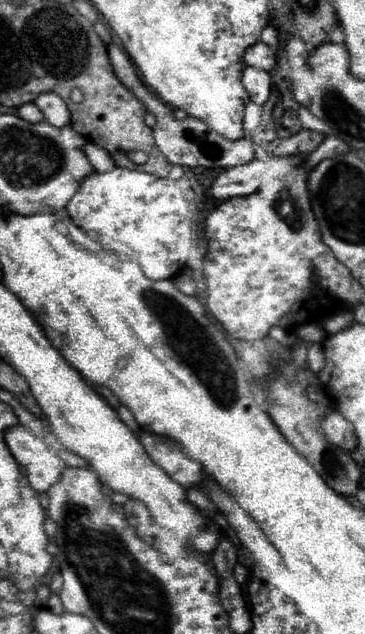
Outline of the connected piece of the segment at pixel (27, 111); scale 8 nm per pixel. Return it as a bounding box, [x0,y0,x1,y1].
[18,102,44,124]

